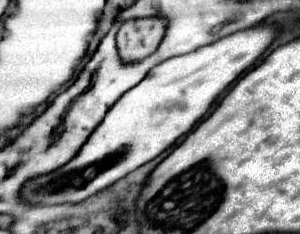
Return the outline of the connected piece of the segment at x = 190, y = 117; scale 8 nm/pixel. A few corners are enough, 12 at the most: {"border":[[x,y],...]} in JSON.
{"border":[[256,24],[154,66],[22,186],[76,204],[154,160],[272,44]]}

